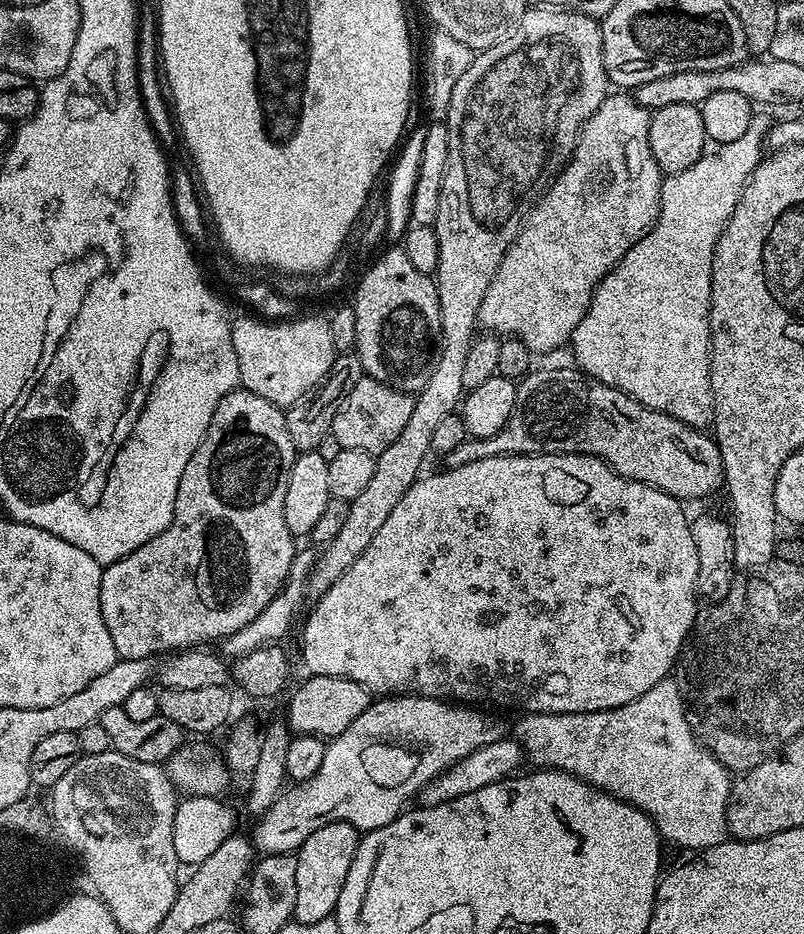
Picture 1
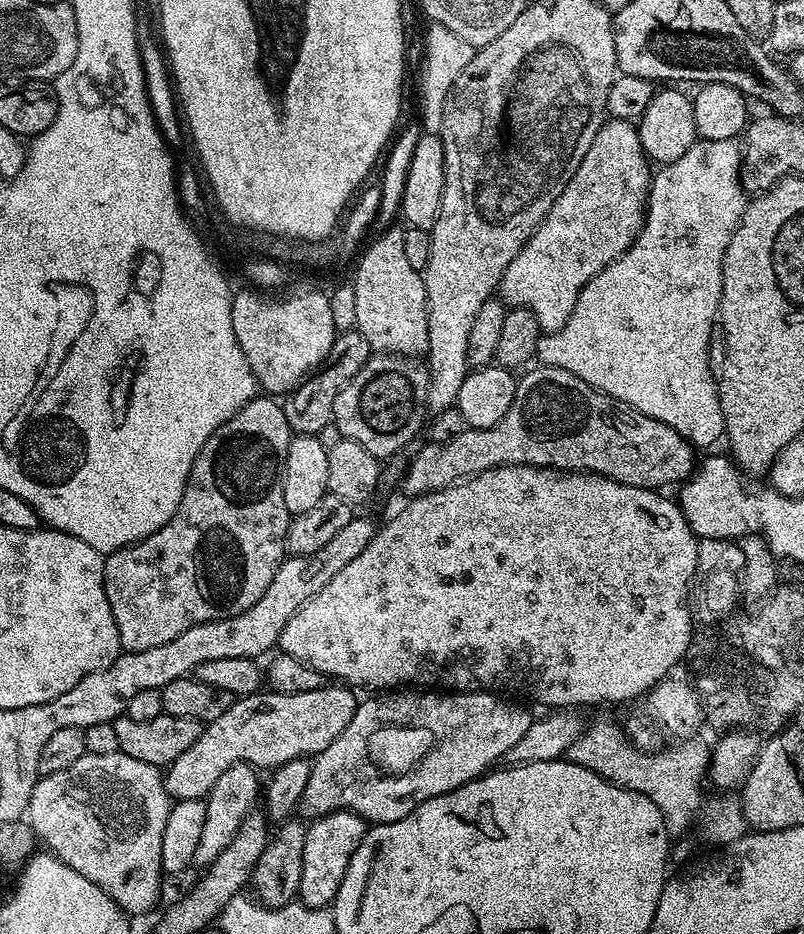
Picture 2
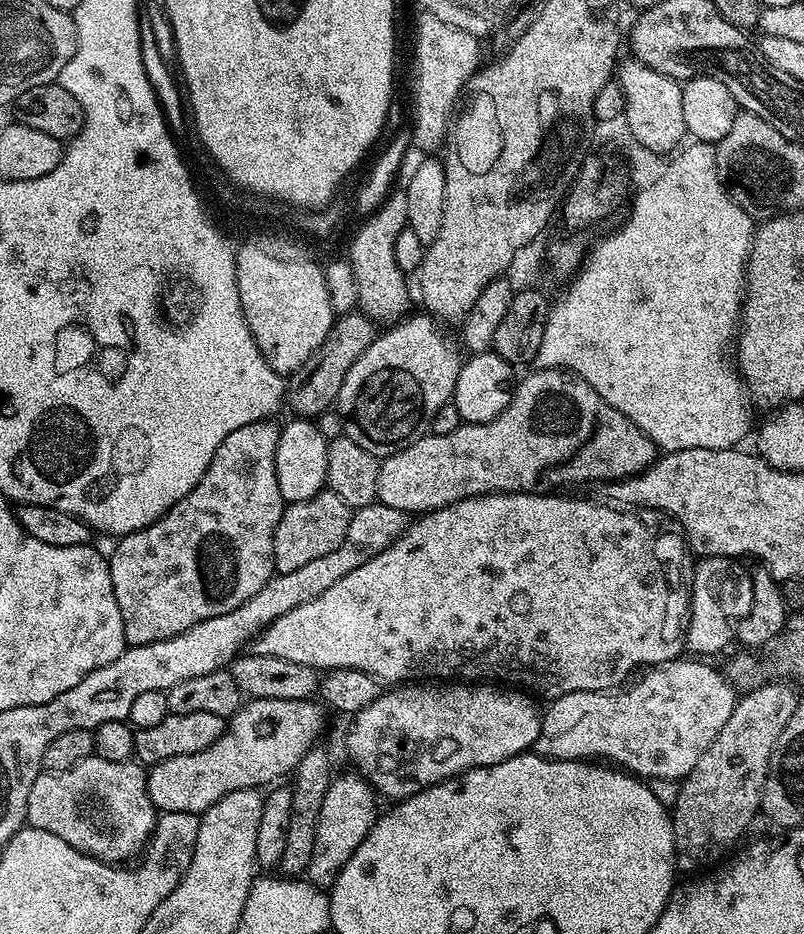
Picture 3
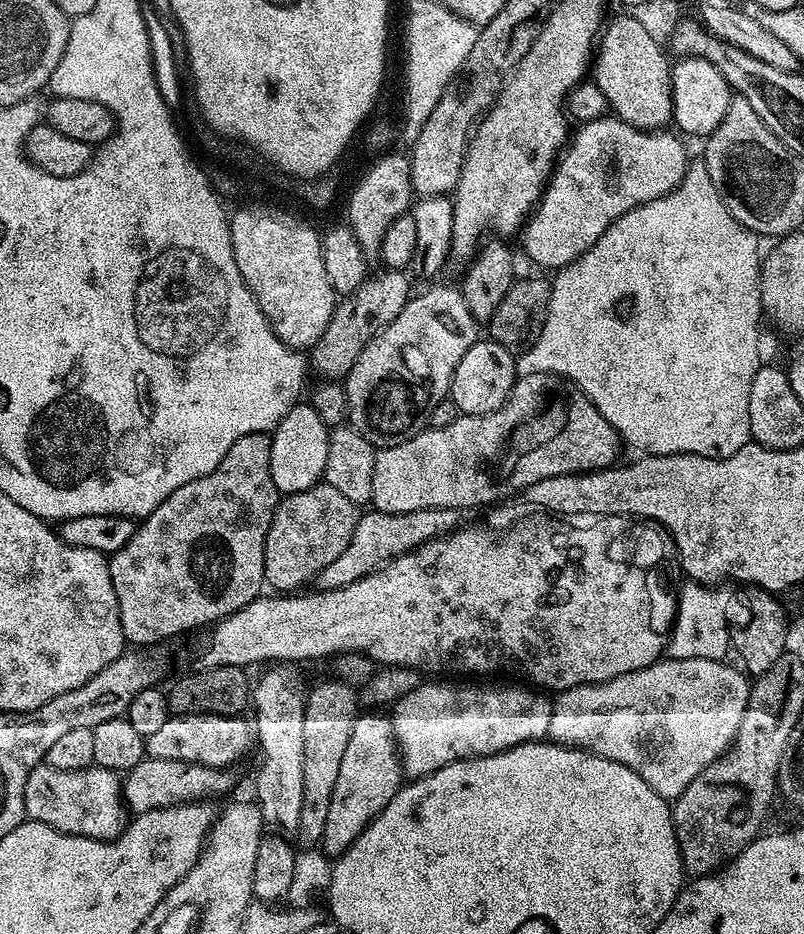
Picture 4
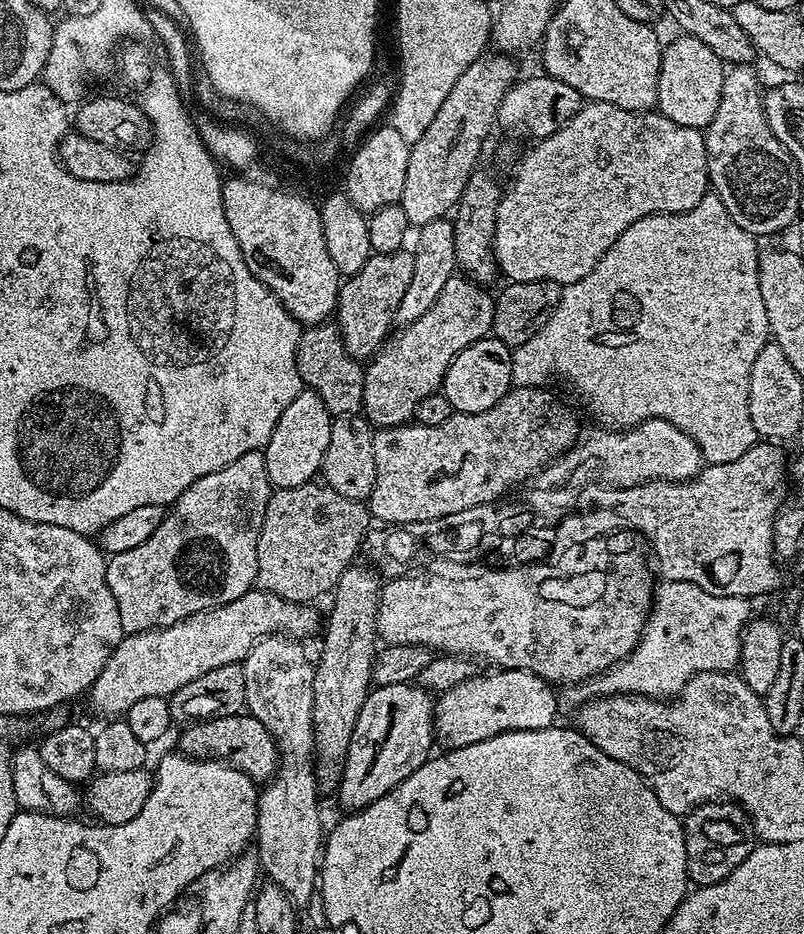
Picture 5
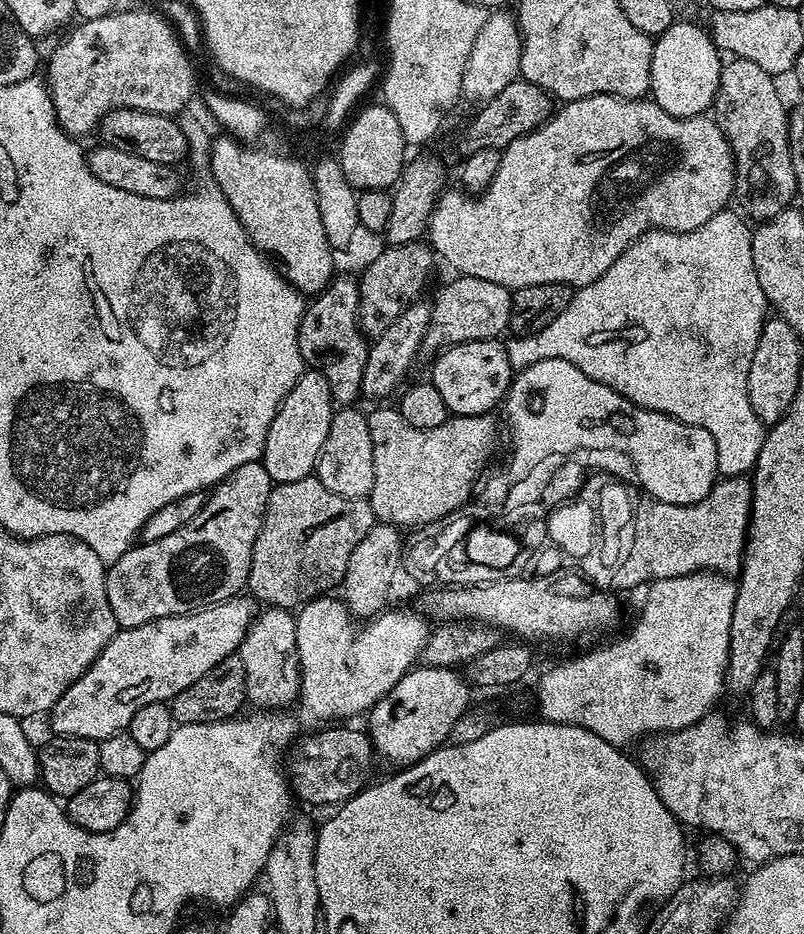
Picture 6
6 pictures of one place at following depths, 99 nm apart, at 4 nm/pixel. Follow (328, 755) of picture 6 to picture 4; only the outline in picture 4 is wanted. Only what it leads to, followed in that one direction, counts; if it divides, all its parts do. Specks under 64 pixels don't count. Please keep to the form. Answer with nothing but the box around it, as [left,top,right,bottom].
[146,715,254,769]

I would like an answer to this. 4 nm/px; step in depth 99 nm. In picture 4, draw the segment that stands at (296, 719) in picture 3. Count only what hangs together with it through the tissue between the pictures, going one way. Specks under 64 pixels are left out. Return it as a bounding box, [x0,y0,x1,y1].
[122,759,232,816]

